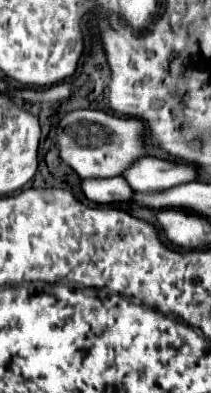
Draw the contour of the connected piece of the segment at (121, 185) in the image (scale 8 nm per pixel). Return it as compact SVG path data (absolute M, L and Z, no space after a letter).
M110 177L110 179L84 179L82 181L84 195L100 205L108 203L122 203L132 197L130 185L124 177Z

